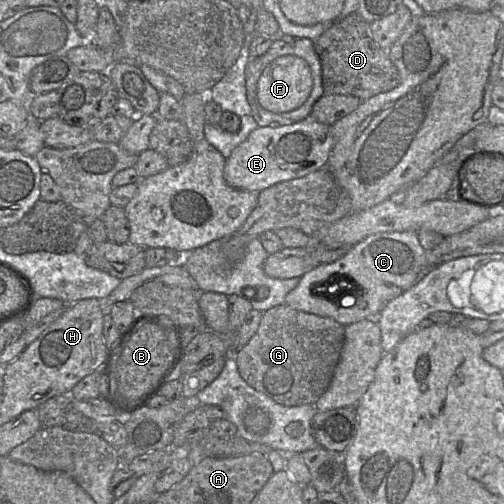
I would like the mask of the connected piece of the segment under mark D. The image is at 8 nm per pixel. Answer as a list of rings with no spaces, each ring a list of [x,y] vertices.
[[[358,13],[334,24],[314,42],[322,66],[324,94],[351,95],[364,101],[400,84],[398,69],[389,58],[388,51],[376,43],[370,23]]]

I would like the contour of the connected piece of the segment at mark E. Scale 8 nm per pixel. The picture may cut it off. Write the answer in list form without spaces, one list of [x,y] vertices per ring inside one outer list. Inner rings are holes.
[[[309,118],[280,127],[258,127],[226,159],[225,181],[233,188],[259,193],[281,181],[326,168],[334,146],[330,126]]]

